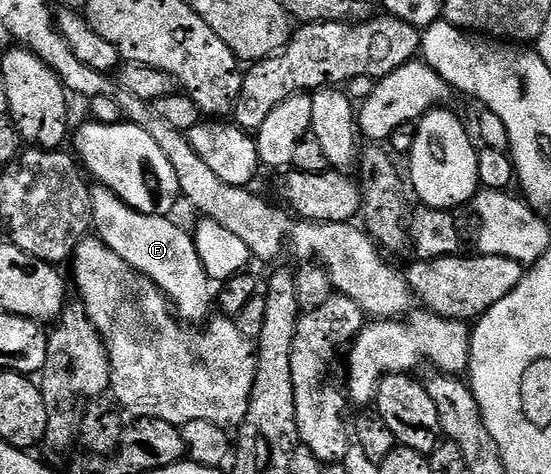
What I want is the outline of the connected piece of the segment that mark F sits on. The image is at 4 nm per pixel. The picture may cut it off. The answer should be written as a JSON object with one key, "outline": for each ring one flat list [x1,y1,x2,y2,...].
{"outline":[[91,187,90,201,94,211,92,228,98,239,120,254,128,266,147,276,166,295,173,311,183,321,205,321,211,315,216,288,200,262,194,237,189,231,185,232,180,225,173,224,173,219,137,212,135,208,128,207,111,188]]}

